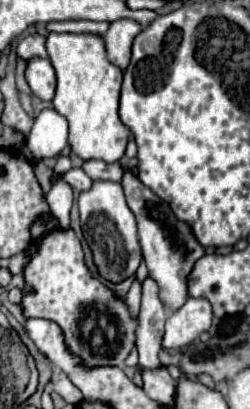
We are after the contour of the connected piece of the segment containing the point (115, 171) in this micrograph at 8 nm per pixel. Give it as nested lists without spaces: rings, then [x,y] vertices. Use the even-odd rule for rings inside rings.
[[[86,160],[82,164],[82,170],[92,178],[92,180],[114,180],[114,182],[120,182],[124,170],[118,162],[114,164],[106,164],[102,160]]]

